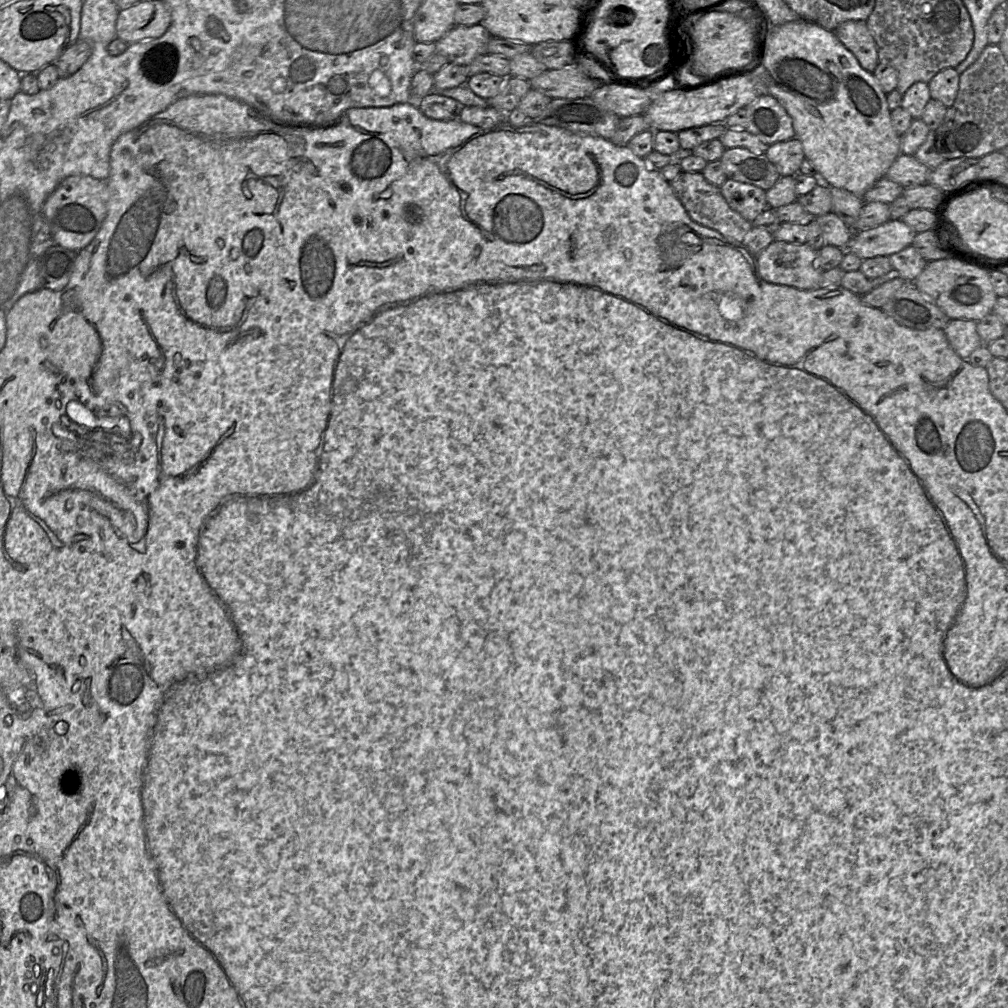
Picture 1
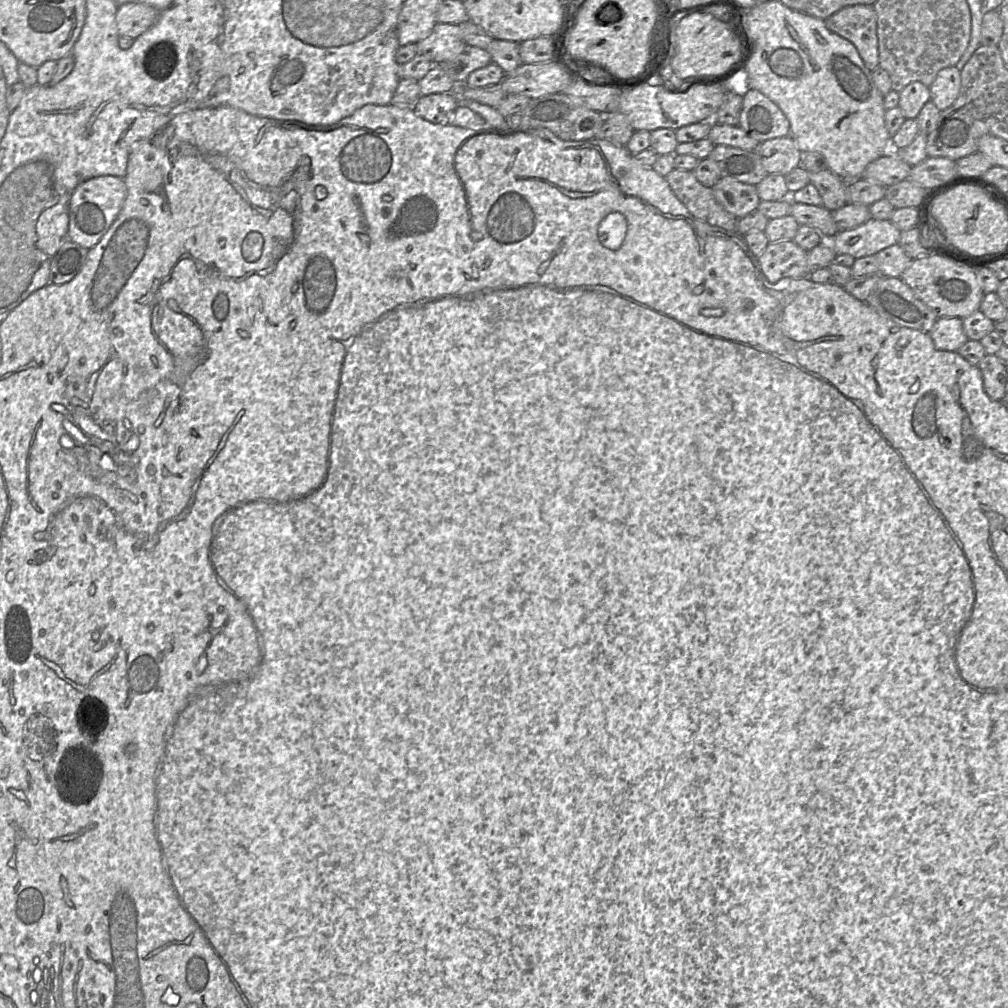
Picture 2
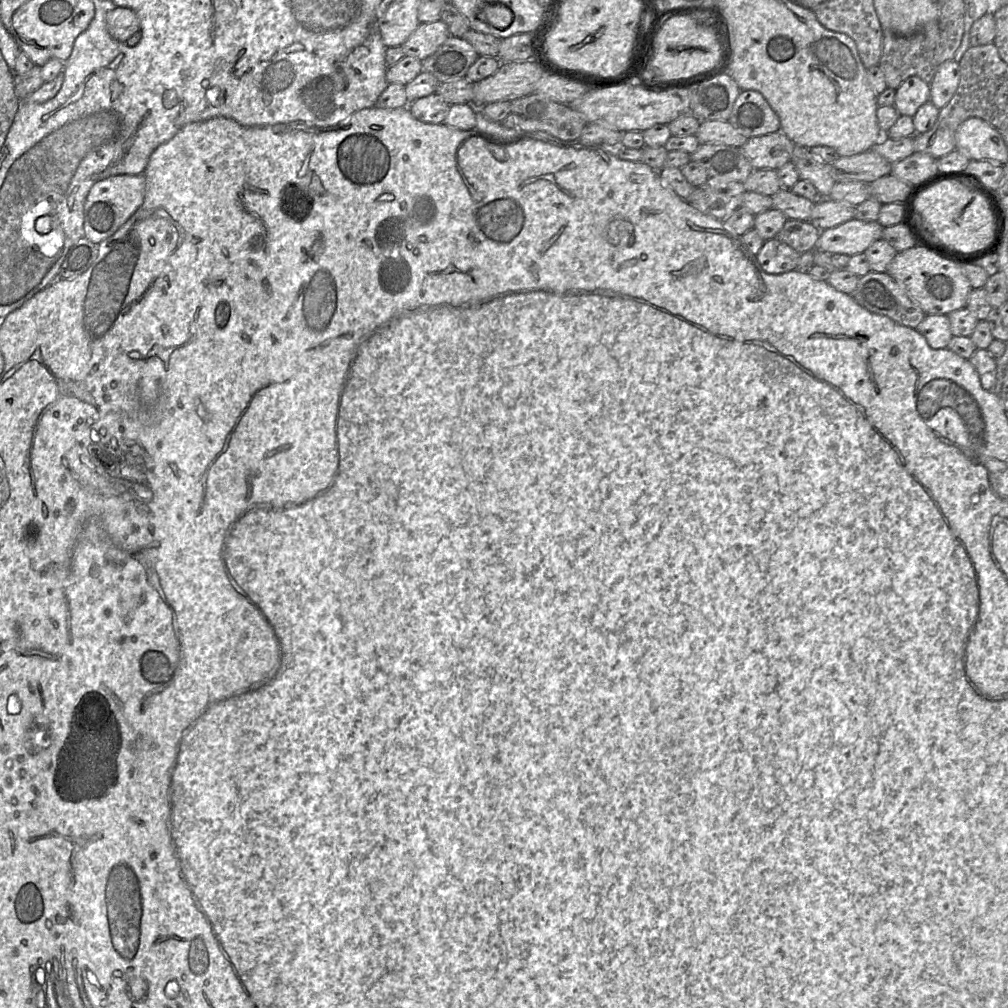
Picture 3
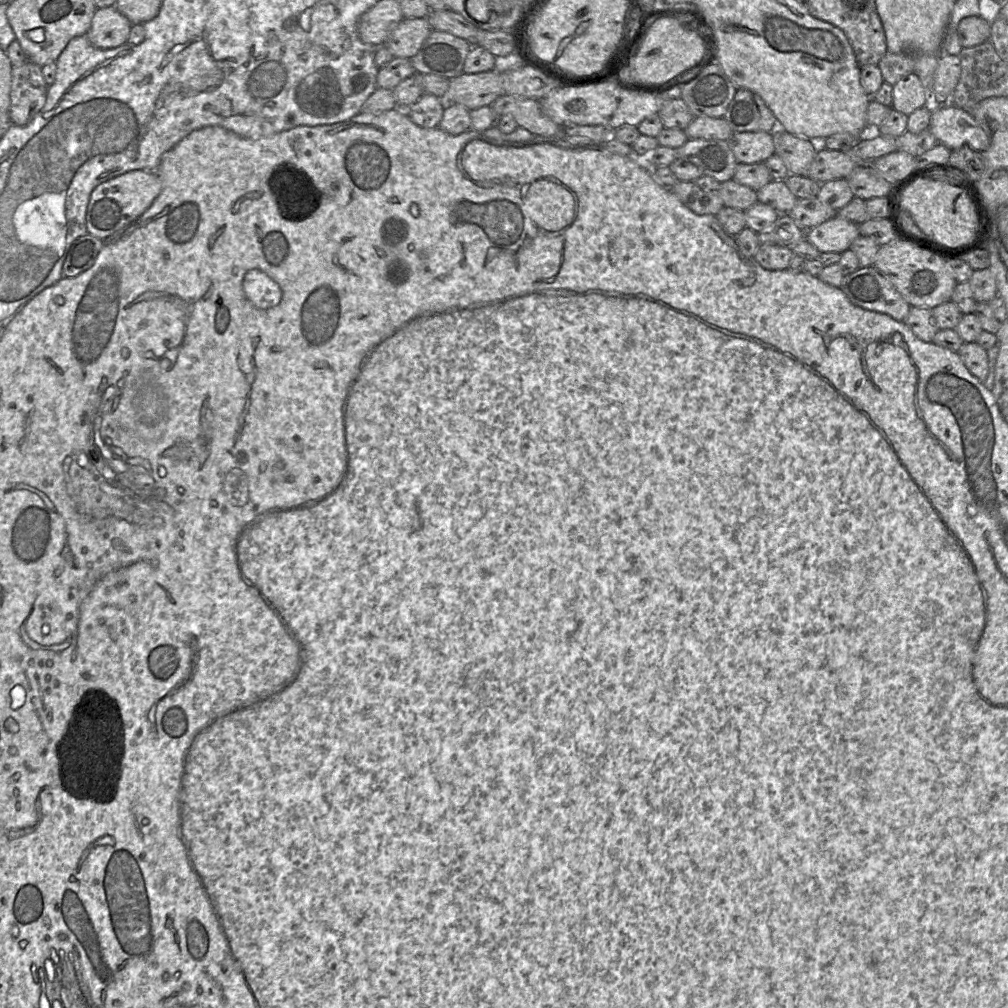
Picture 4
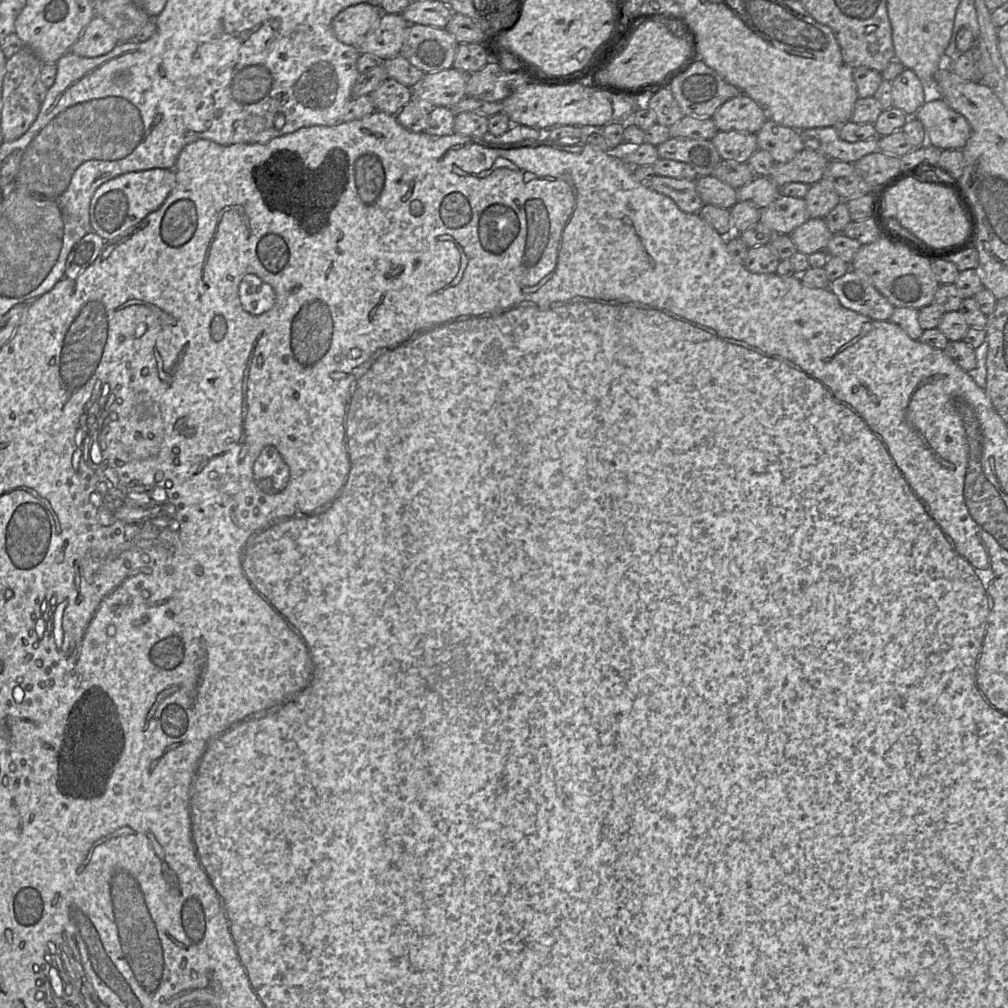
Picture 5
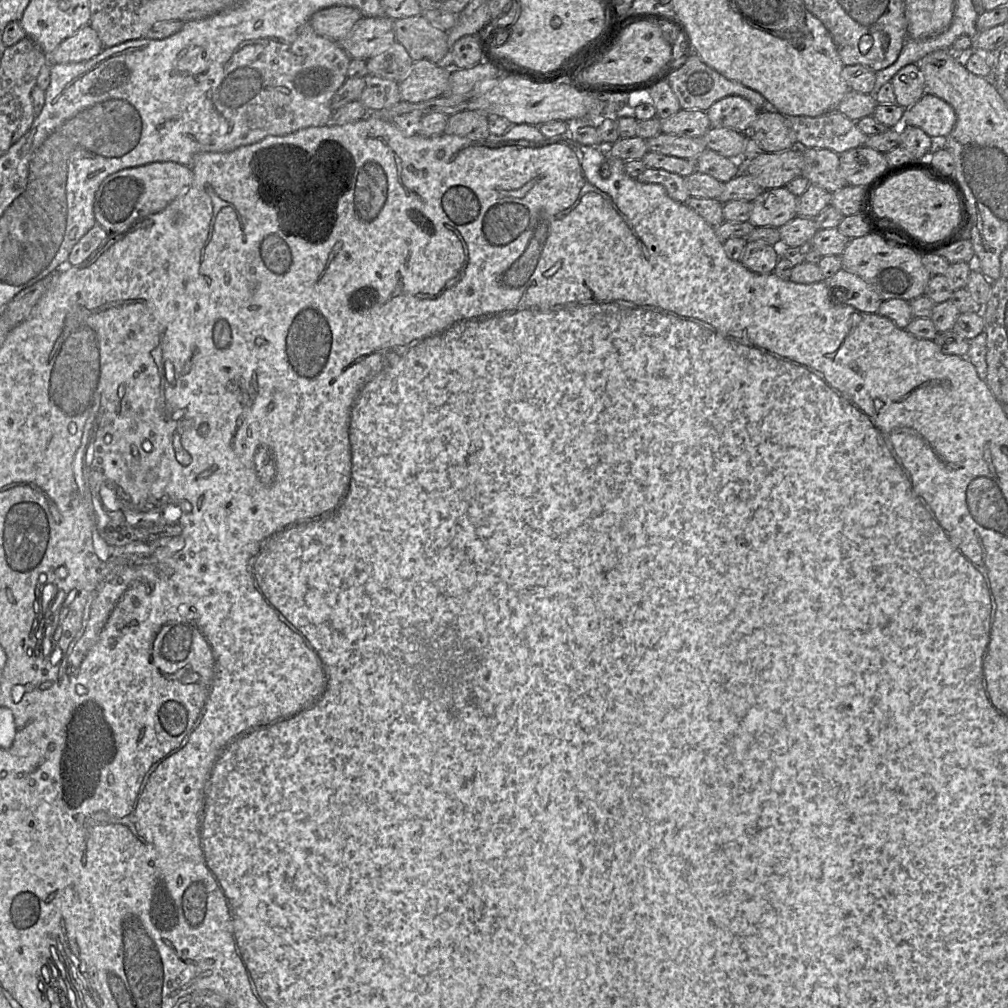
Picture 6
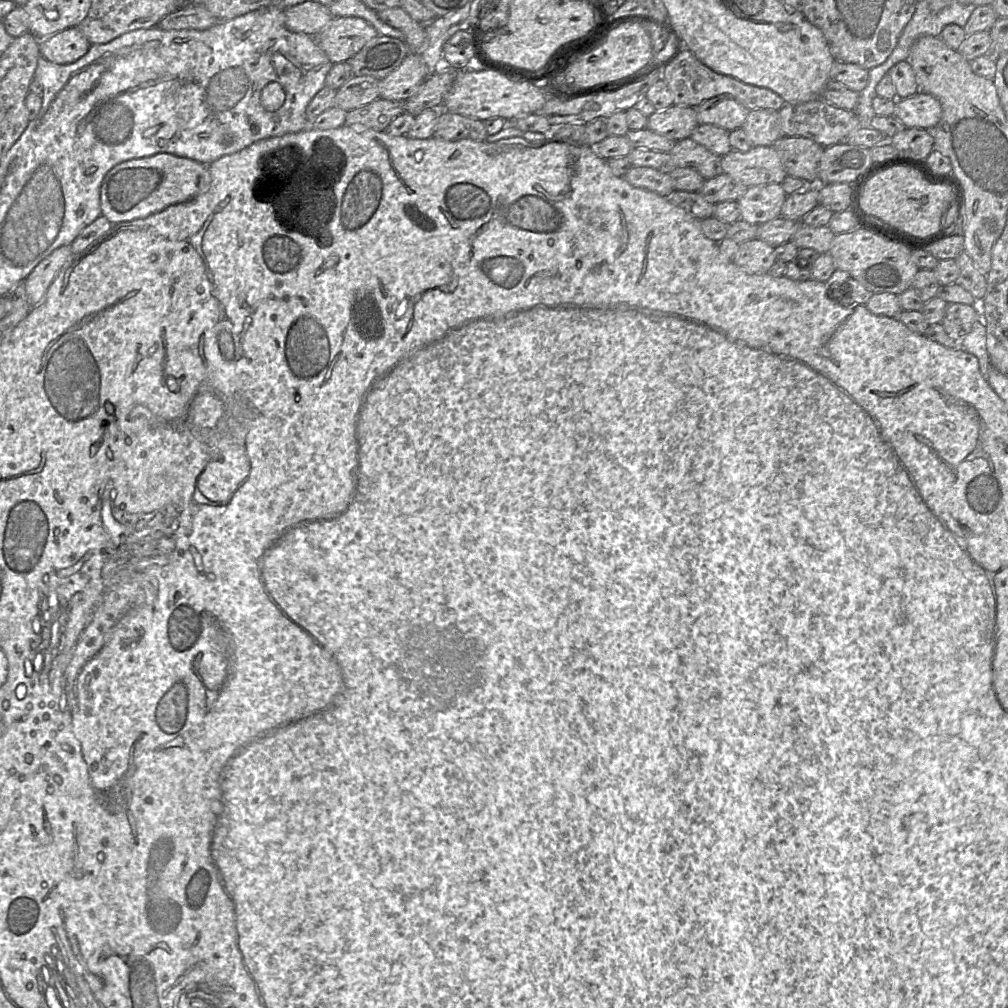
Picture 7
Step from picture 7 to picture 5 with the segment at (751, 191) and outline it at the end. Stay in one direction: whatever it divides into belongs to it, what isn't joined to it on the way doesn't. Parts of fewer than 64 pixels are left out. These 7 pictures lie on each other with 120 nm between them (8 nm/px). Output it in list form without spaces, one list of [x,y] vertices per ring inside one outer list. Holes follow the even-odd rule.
[[[780,195],[761,210],[760,223],[779,234],[788,234],[809,219],[804,198]]]

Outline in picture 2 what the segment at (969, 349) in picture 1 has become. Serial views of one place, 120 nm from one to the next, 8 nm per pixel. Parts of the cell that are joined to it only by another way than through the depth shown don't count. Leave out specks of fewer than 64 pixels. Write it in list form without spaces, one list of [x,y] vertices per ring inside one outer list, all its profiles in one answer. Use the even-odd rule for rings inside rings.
[[[959,317],[938,318],[928,333],[937,350],[955,352],[968,340]]]

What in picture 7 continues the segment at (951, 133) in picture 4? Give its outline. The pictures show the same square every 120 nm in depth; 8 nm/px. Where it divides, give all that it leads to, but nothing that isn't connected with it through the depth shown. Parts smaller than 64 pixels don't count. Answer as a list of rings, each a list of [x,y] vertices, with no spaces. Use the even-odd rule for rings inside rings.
[[[923,91],[896,100],[894,116],[906,128],[931,129],[937,125],[941,115],[942,107],[938,99]]]

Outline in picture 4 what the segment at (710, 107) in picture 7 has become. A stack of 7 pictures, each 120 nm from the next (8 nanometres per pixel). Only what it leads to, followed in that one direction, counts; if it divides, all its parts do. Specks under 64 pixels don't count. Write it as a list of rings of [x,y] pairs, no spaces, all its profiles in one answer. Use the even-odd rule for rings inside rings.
[[[739,88],[723,116],[733,132],[774,132],[777,118],[756,93]]]

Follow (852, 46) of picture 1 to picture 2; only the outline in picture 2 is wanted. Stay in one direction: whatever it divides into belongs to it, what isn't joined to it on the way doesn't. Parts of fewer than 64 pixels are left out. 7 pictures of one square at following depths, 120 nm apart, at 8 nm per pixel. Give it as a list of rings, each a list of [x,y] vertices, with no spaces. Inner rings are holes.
[[[873,5],[846,6],[825,19],[826,27],[851,42],[871,72],[879,65],[877,22]]]

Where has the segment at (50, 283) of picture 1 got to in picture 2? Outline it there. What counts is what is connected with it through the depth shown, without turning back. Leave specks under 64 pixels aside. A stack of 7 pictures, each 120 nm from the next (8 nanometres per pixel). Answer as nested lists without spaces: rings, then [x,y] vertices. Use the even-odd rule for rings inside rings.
[[[72,241],[66,242],[51,257],[50,283],[62,285],[71,281],[86,262],[89,250]]]

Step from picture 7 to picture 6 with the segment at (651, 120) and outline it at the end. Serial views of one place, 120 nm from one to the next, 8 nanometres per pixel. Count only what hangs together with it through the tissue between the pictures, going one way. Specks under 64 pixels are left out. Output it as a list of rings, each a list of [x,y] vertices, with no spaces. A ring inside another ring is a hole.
[[[680,109],[676,114],[661,120],[662,133],[676,136],[703,137],[711,128],[706,111]]]

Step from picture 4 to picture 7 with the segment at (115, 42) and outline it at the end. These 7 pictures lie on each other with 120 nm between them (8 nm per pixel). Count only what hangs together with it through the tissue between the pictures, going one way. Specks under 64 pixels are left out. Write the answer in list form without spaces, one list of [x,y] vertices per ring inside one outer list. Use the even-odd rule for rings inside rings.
[[[77,27],[39,40],[41,56],[57,64],[71,64],[77,61],[88,52],[90,46],[91,43]]]

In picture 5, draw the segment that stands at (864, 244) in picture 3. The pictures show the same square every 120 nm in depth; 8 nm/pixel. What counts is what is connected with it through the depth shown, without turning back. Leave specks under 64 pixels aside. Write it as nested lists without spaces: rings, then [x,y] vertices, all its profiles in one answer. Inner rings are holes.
[[[811,218],[790,233],[797,251],[810,255],[825,250],[834,234],[823,218]]]

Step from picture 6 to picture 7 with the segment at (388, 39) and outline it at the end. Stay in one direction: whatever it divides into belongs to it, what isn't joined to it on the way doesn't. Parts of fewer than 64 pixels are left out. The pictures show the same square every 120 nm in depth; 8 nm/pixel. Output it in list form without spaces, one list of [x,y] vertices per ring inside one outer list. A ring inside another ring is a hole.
[[[334,17],[318,35],[313,36],[318,46],[326,53],[332,63],[345,62],[356,55],[372,38],[379,35],[368,21],[360,17]]]

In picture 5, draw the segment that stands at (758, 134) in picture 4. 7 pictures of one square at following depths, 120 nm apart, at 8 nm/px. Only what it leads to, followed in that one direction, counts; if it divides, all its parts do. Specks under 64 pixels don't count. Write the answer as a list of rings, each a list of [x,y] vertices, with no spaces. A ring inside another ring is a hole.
[[[718,131],[711,139],[722,159],[747,162],[758,149],[755,133]]]

